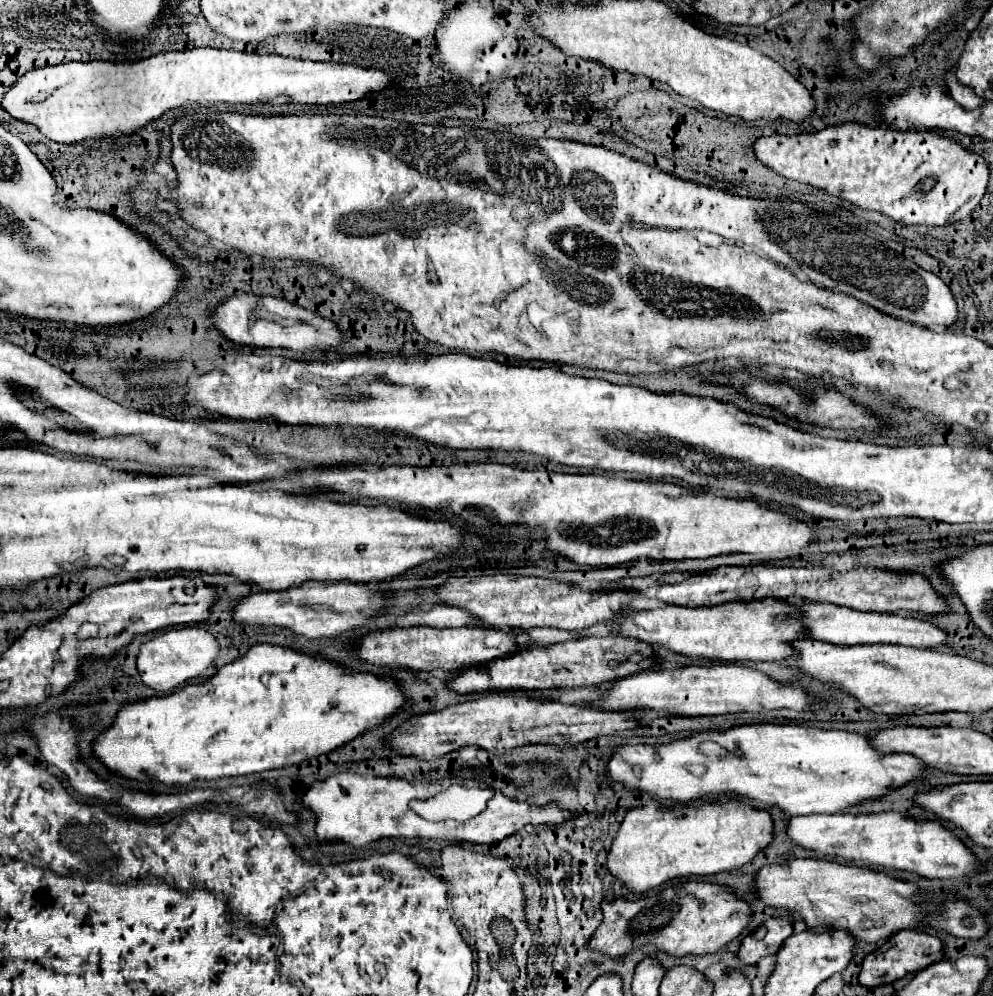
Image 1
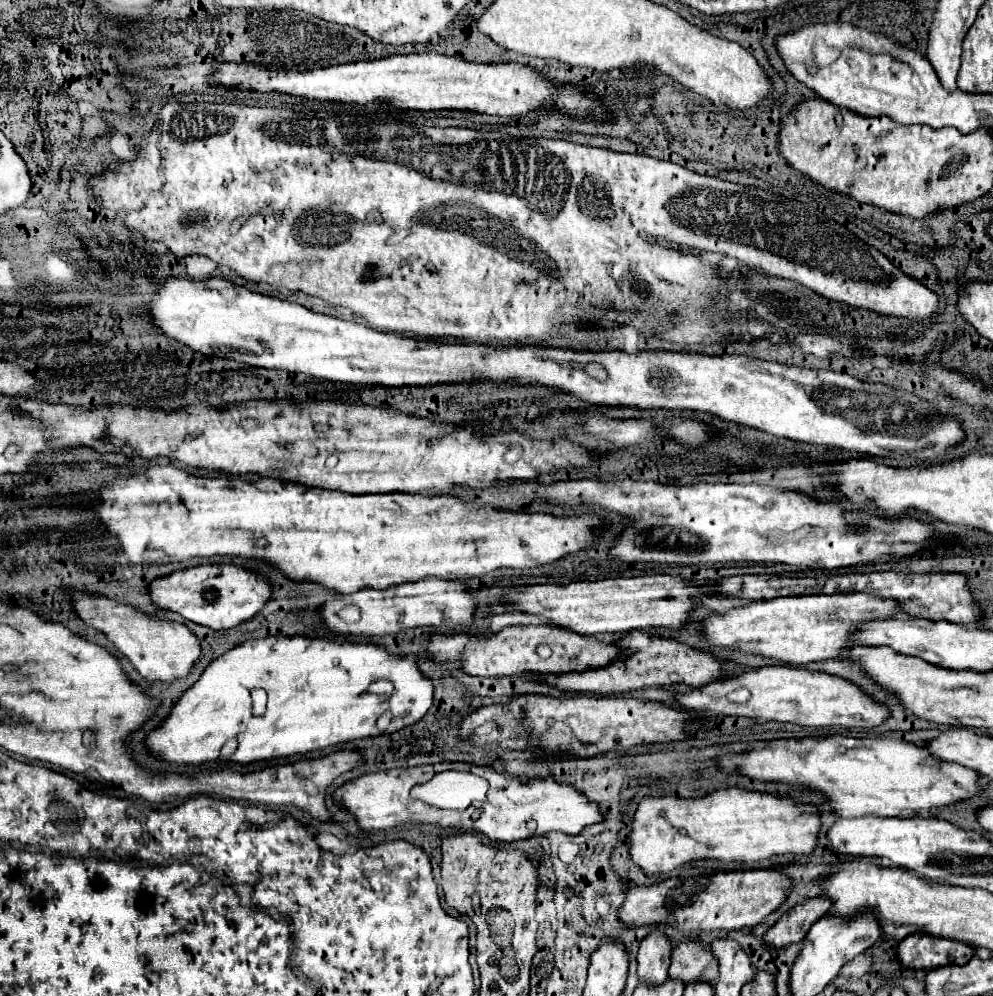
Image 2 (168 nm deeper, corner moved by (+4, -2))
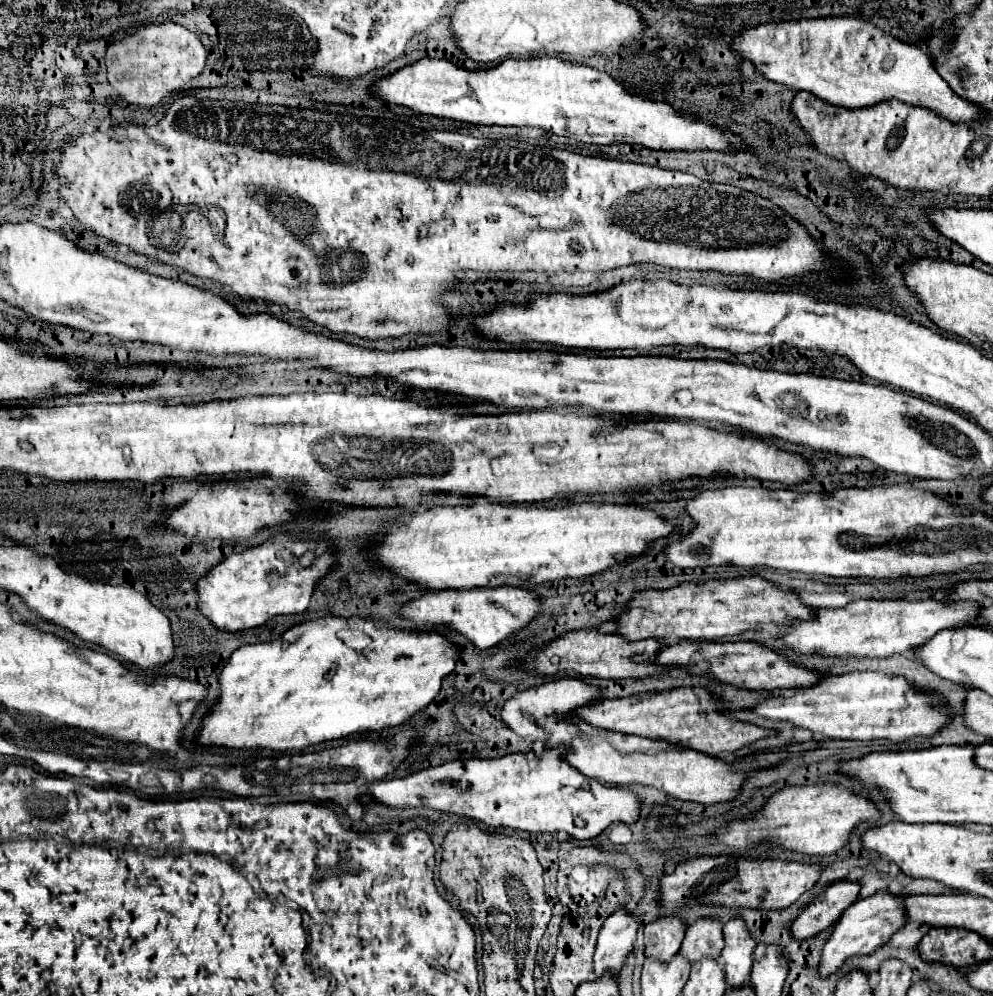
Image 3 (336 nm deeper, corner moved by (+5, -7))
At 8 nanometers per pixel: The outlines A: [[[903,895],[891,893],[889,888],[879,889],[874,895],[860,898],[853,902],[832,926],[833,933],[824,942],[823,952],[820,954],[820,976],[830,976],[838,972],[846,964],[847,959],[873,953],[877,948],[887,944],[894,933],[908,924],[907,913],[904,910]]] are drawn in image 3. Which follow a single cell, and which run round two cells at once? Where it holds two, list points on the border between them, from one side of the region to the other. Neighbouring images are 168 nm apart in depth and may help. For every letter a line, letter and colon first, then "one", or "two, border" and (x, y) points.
A: one

